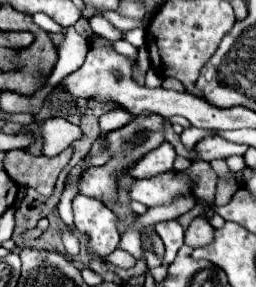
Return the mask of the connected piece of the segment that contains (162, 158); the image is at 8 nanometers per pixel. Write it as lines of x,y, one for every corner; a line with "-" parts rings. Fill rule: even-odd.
163,142
159,148
147,152
139,162
135,162
127,174
131,178
151,178
161,172
169,172
173,168
175,156
175,148
169,142

